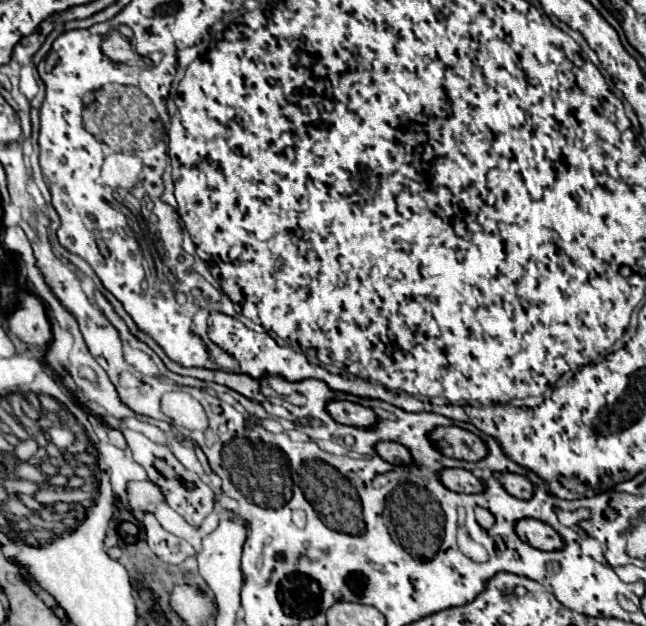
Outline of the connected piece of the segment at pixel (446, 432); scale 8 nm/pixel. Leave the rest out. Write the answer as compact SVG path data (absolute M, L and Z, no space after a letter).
M458 426L436 428L430 432L430 440L444 456L450 458L478 462L488 456L488 446L484 444L484 440Z

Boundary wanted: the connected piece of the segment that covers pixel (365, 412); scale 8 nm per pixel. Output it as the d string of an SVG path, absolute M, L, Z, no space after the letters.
M330 402L326 408L338 424L356 426L356 428L374 428L378 422L378 414L372 408L364 408L360 404Z

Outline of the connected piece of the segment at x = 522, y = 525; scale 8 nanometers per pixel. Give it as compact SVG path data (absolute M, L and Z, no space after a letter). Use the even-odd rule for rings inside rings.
M526 518L518 522L516 532L524 542L528 542L530 546L538 550L562 550L564 548L564 540L560 538L560 534L556 534L556 530L552 530L552 526L548 526L546 522Z

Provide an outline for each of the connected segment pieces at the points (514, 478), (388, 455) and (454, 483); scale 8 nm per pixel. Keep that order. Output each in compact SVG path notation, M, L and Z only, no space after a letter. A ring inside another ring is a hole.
M506 472L506 474L502 474L500 482L502 482L502 486L508 490L508 494L512 494L512 496L516 496L516 498L522 498L522 500L530 500L530 498L534 496L534 492L536 492L534 484L532 484L528 478L518 476L518 474Z
M380 442L376 444L376 452L380 454L380 458L384 458L390 464L400 464L406 466L408 462L412 462L412 454L406 446L398 444L398 442Z
M442 470L440 478L444 482L446 488L454 490L454 492L464 492L464 494L480 494L484 492L484 482L478 480L472 472L468 470Z

